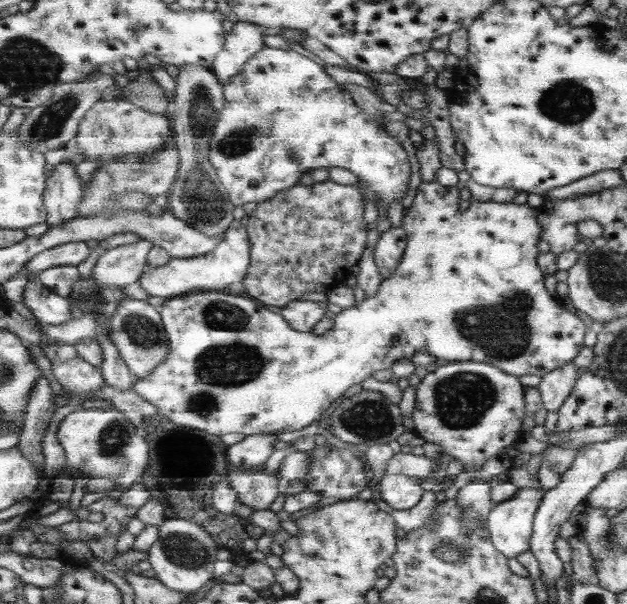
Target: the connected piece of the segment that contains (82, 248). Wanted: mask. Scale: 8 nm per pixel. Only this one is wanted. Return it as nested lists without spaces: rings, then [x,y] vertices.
[[[72,241],[35,255],[25,265],[25,270],[29,275],[33,275],[33,273],[37,275],[49,267],[80,265],[82,261],[88,259],[90,252],[90,247],[86,245],[85,241]]]

